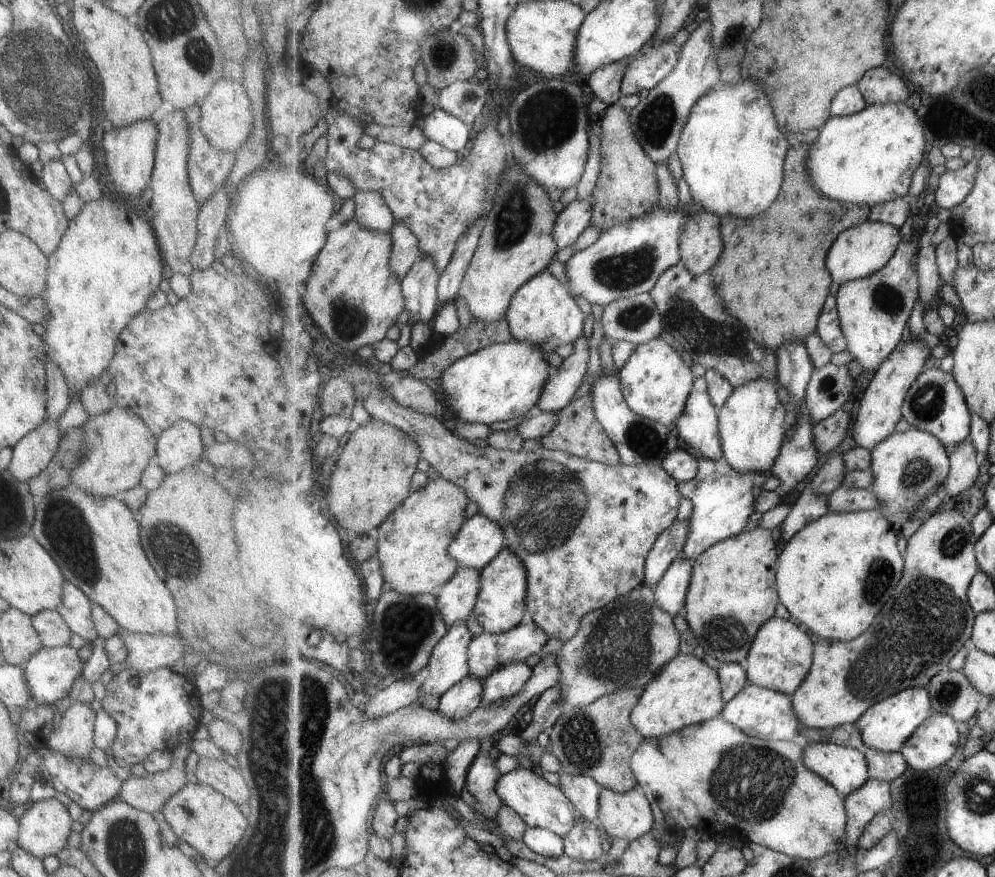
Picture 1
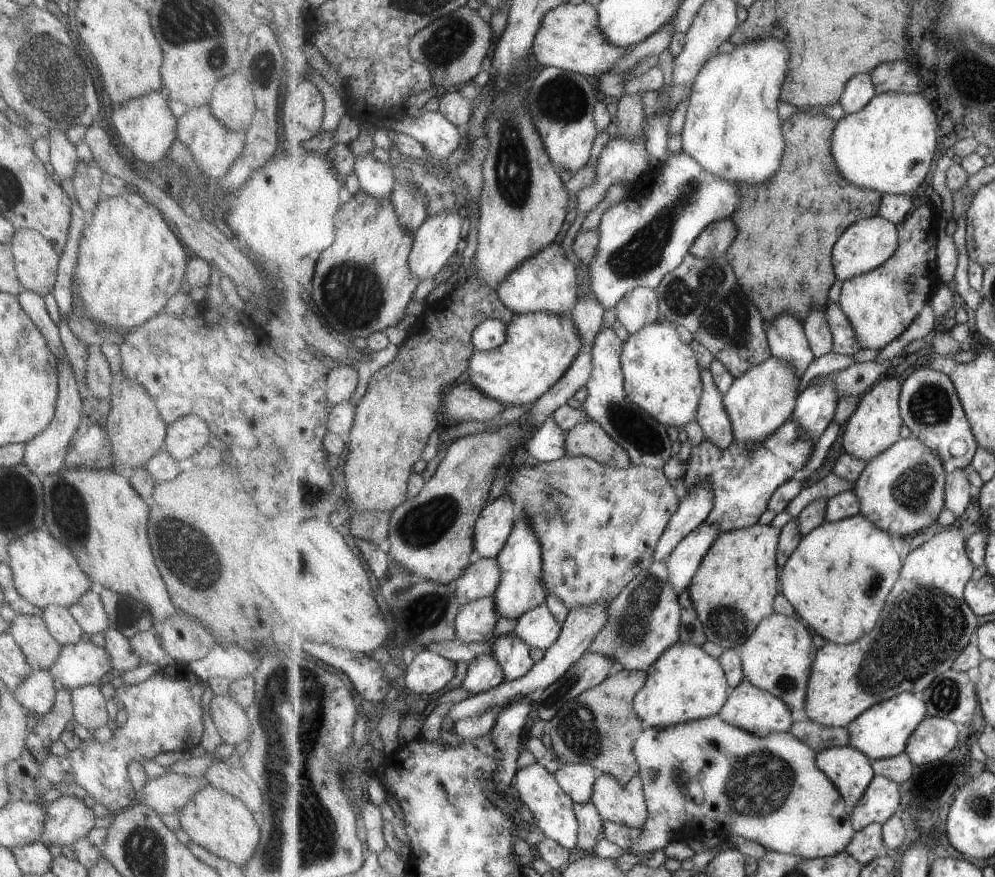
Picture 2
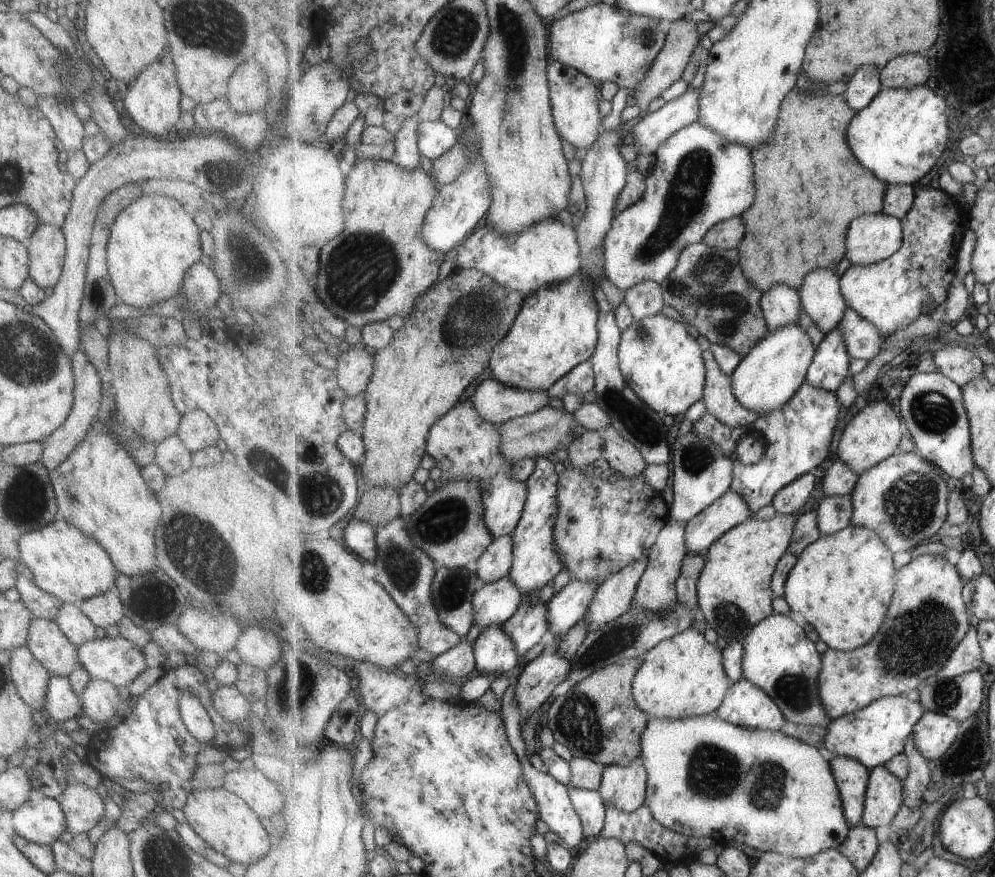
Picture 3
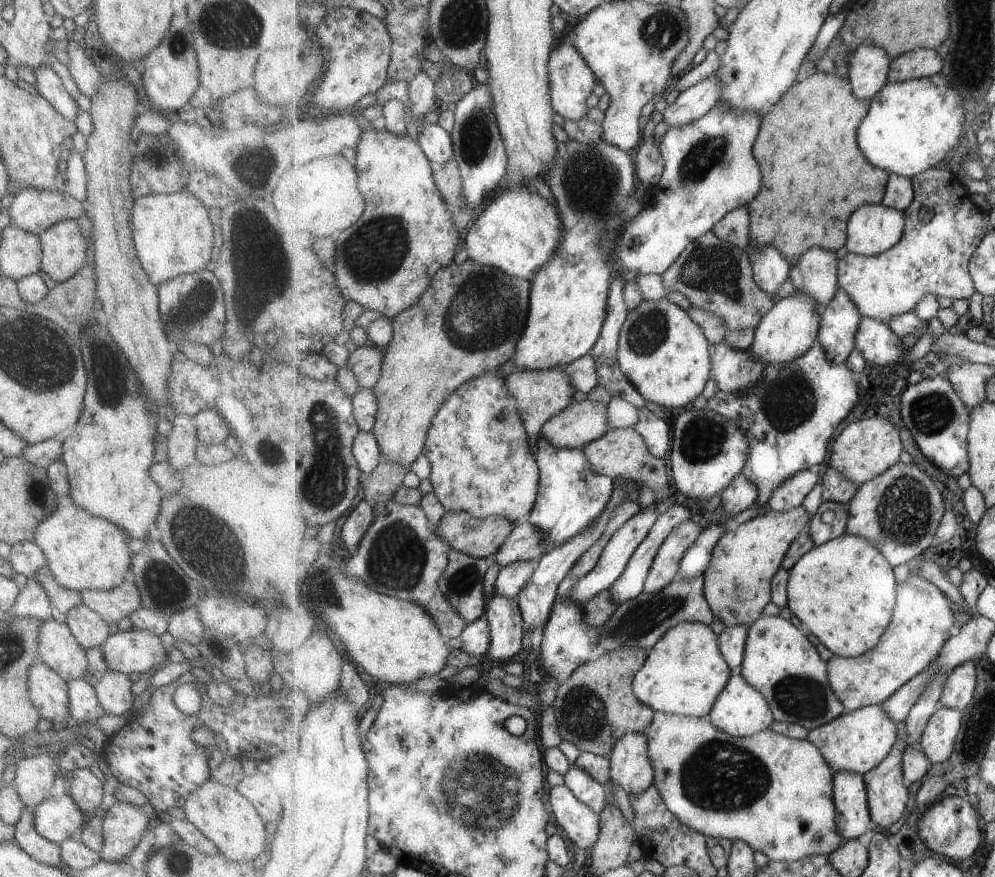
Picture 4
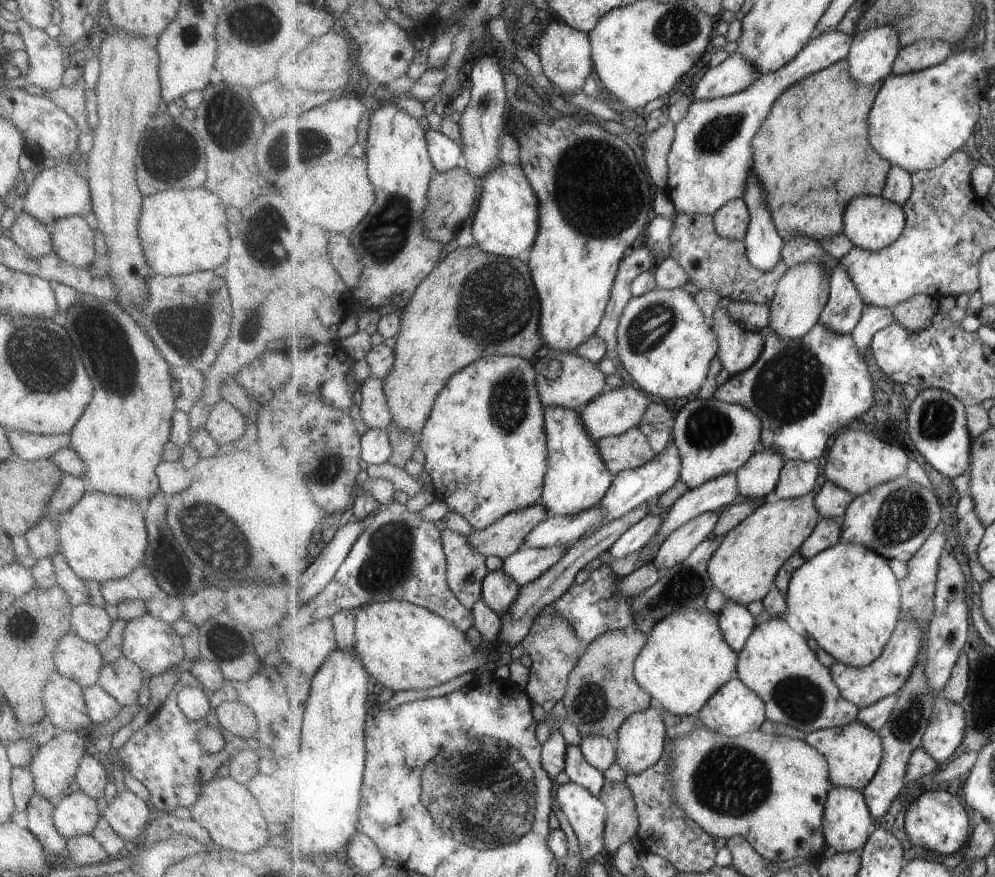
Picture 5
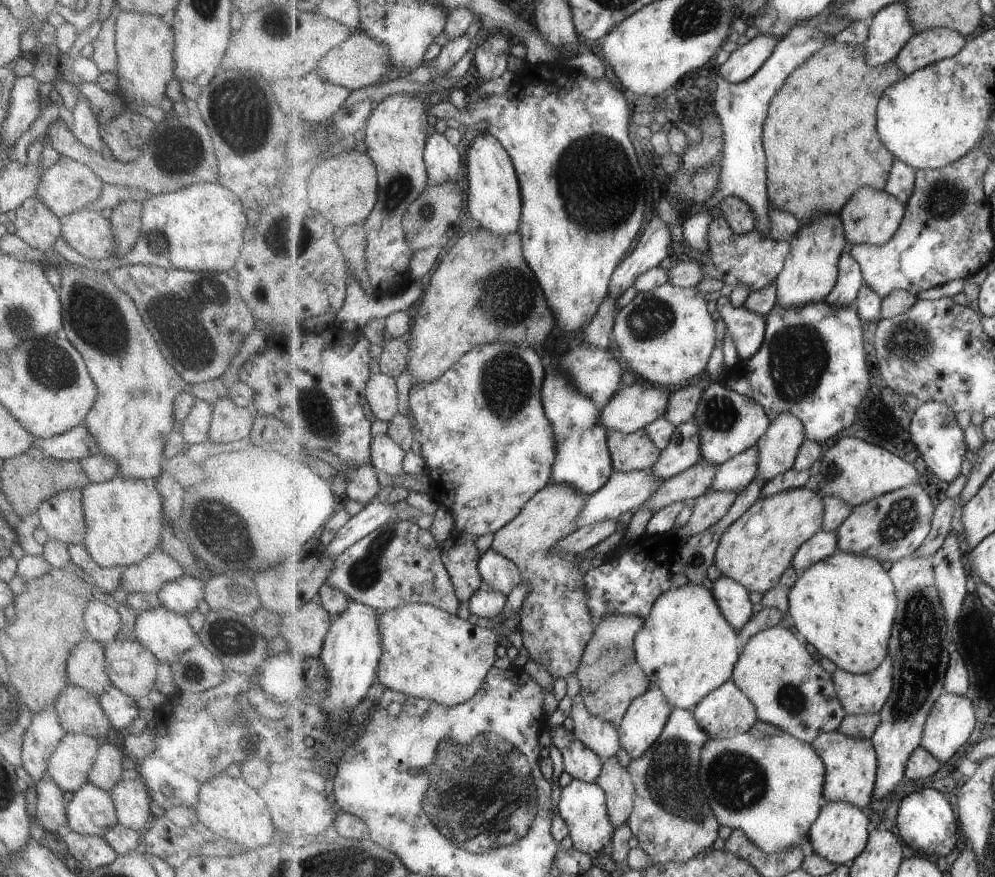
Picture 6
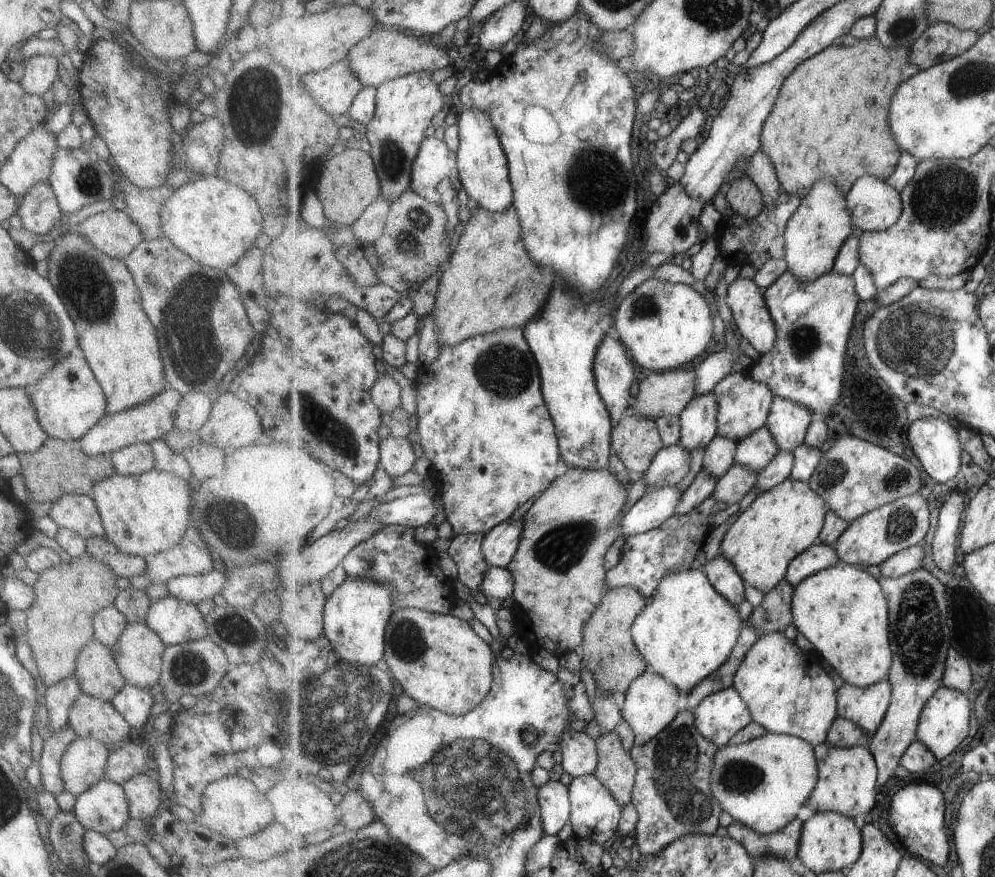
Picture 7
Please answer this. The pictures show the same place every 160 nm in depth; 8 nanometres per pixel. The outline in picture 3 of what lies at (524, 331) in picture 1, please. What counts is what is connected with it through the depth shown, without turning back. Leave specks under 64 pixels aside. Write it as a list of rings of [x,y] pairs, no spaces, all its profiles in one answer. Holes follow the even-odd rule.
[[[553,218],[527,228],[527,232],[512,236],[511,240],[499,236],[495,228],[489,228],[489,224],[483,224],[463,244],[457,246],[455,262],[457,269],[477,268],[503,288],[527,297],[533,292],[539,292],[541,288],[549,288],[551,284],[563,284],[565,280],[571,280],[571,276],[575,276],[582,268],[580,257],[581,250],[575,229],[563,224],[558,218]]]

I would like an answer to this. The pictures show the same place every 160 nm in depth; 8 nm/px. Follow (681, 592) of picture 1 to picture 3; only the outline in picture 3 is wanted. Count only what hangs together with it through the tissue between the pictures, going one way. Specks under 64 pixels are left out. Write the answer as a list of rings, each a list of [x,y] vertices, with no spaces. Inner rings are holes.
[[[728,491],[687,524],[687,554],[706,554],[719,538],[750,518],[750,505],[743,500],[743,496]]]

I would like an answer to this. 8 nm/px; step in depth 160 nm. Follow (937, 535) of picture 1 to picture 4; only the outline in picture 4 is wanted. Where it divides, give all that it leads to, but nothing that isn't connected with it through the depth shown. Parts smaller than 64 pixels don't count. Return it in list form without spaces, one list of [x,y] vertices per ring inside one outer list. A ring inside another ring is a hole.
[[[911,575],[907,580],[907,583],[901,583],[898,587],[898,603],[894,617],[879,645],[874,650],[859,657],[835,655],[828,662],[830,686],[839,696],[848,713],[872,705],[881,705],[893,697],[895,692],[898,692],[904,685],[930,667],[930,663],[941,654],[943,647],[952,637],[952,630],[955,628],[955,614],[951,610],[953,604],[950,599],[939,590],[939,586],[935,586],[929,580],[924,580],[921,576]]]

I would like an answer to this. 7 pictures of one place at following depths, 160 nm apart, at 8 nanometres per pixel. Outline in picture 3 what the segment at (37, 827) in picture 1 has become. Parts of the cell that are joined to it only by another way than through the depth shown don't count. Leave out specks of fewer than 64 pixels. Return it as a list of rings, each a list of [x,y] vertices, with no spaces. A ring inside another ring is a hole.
[[[67,783],[56,800],[63,812],[65,831],[72,836],[87,832],[102,820],[104,805],[94,788]]]

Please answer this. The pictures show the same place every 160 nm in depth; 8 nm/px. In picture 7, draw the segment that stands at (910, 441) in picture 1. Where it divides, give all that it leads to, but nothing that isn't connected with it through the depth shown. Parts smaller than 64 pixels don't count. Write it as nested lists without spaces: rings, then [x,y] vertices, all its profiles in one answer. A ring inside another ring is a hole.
[[[918,493],[901,497],[852,522],[839,537],[834,546],[835,550],[841,561],[845,563],[864,567],[875,564],[880,567],[890,556],[920,544],[919,542],[931,530],[931,524],[929,524],[931,511],[923,496]]]

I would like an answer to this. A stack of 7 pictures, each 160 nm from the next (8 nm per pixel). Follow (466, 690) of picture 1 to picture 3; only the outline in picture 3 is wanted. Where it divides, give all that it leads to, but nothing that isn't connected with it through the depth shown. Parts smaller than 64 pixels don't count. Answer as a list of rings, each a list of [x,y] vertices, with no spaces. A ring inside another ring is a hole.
[[[489,626],[476,638],[475,660],[479,673],[492,678],[521,665],[515,644],[503,626]]]

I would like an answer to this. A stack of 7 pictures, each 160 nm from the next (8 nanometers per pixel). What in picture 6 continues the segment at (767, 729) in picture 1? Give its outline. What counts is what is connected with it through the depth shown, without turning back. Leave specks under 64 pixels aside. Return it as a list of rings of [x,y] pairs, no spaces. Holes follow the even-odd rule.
[[[732,679],[710,692],[693,711],[698,724],[714,739],[749,733],[750,728],[759,722],[751,697]]]

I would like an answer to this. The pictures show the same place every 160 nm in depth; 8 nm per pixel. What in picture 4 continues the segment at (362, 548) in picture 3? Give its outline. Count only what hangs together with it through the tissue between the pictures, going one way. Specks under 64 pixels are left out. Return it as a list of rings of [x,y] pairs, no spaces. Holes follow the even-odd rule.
[[[363,499],[349,514],[341,530],[341,537],[346,548],[352,553],[357,552],[359,544],[367,536],[367,530],[374,524],[374,504]]]

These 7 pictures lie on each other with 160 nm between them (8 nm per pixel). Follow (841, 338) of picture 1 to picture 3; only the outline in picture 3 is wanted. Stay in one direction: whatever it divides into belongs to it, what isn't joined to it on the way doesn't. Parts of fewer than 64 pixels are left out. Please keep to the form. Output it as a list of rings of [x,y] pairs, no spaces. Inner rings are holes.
[[[851,308],[845,310],[845,316],[839,328],[843,332],[851,359],[870,361],[883,351],[886,337],[879,332],[879,328],[875,328],[875,324],[871,324],[867,318],[857,314],[855,310]]]

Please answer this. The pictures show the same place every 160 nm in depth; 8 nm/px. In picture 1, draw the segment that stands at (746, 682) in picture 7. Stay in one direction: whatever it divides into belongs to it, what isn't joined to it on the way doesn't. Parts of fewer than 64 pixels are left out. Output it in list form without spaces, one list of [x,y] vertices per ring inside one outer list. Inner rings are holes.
[[[771,618],[759,630],[750,655],[740,663],[746,668],[749,682],[764,688],[786,693],[789,697],[797,691],[810,675],[813,665],[813,640],[801,626],[785,618]]]

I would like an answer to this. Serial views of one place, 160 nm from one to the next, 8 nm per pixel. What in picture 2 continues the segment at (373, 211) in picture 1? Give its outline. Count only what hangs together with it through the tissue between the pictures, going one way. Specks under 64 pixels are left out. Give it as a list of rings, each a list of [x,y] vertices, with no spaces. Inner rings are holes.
[[[366,153],[356,161],[355,174],[361,192],[365,192],[369,198],[391,200],[396,180],[389,164],[379,160],[375,154]]]

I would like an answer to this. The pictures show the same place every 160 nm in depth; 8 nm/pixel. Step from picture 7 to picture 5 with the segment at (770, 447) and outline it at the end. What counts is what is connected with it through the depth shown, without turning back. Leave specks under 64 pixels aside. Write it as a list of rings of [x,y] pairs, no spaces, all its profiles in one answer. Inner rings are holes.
[[[729,472],[725,476],[719,476],[715,480],[711,480],[705,484],[701,484],[698,488],[689,489],[682,497],[679,497],[674,505],[672,506],[670,512],[665,518],[665,524],[657,530],[659,534],[655,534],[653,538],[649,540],[649,544],[645,546],[642,550],[643,552],[640,556],[647,557],[648,554],[656,555],[659,552],[659,548],[665,544],[665,540],[677,532],[679,528],[683,528],[685,524],[689,524],[691,520],[701,516],[701,514],[707,514],[707,512],[720,512],[725,508],[729,508],[731,505],[734,505],[739,499],[739,486],[737,484],[737,474],[736,472]]]

